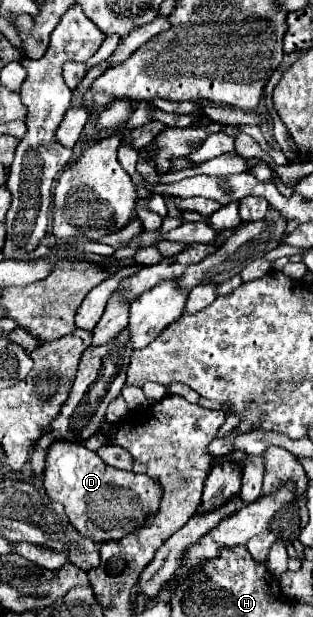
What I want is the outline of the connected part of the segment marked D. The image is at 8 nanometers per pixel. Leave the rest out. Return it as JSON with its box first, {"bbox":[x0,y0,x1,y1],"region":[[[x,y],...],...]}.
{"bbox":[44,442,162,544],"region":[[[54,442],[46,454],[44,468],[46,494],[60,502],[70,524],[96,544],[120,540],[146,526],[150,514],[156,514],[162,502],[162,486],[148,474],[136,474],[108,466],[96,452],[74,442]]]}

